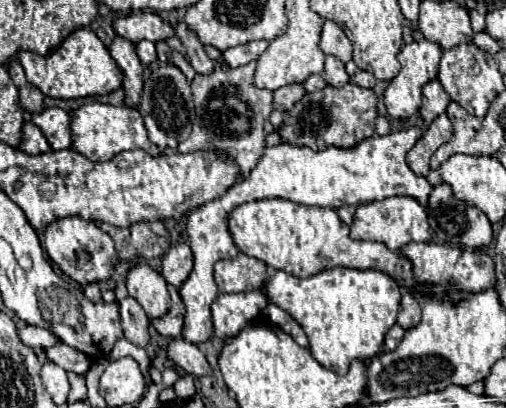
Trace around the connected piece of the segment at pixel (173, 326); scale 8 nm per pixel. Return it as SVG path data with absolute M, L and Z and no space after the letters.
M168 285L168 291L171 298L171 308L165 316L157 318L157 320L151 320L151 324L157 328L157 332L161 336L167 336L167 338L177 338L181 336L181 330L183 330L183 318L185 318L185 306L183 306L183 300L179 296L178 288L173 285Z

